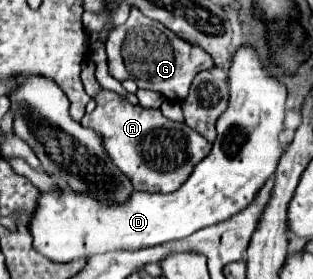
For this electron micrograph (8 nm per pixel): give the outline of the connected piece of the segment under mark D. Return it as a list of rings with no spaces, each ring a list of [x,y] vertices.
[[[241,47],[235,53],[233,65],[229,69],[231,83],[231,101],[227,111],[217,121],[217,139],[213,143],[211,153],[193,169],[191,177],[183,183],[175,193],[147,193],[133,191],[127,203],[103,203],[95,199],[95,195],[87,195],[87,191],[73,191],[69,187],[59,187],[55,191],[39,191],[39,203],[31,217],[29,231],[33,237],[33,247],[43,257],[53,259],[53,263],[71,263],[75,259],[89,259],[91,255],[109,253],[109,251],[133,251],[143,247],[155,247],[159,243],[167,243],[173,239],[183,239],[193,235],[195,231],[221,223],[231,215],[243,211],[257,195],[259,187],[273,175],[279,157],[283,153],[279,145],[279,133],[285,129],[285,101],[287,89],[275,77],[263,71],[257,53],[249,47]]]

